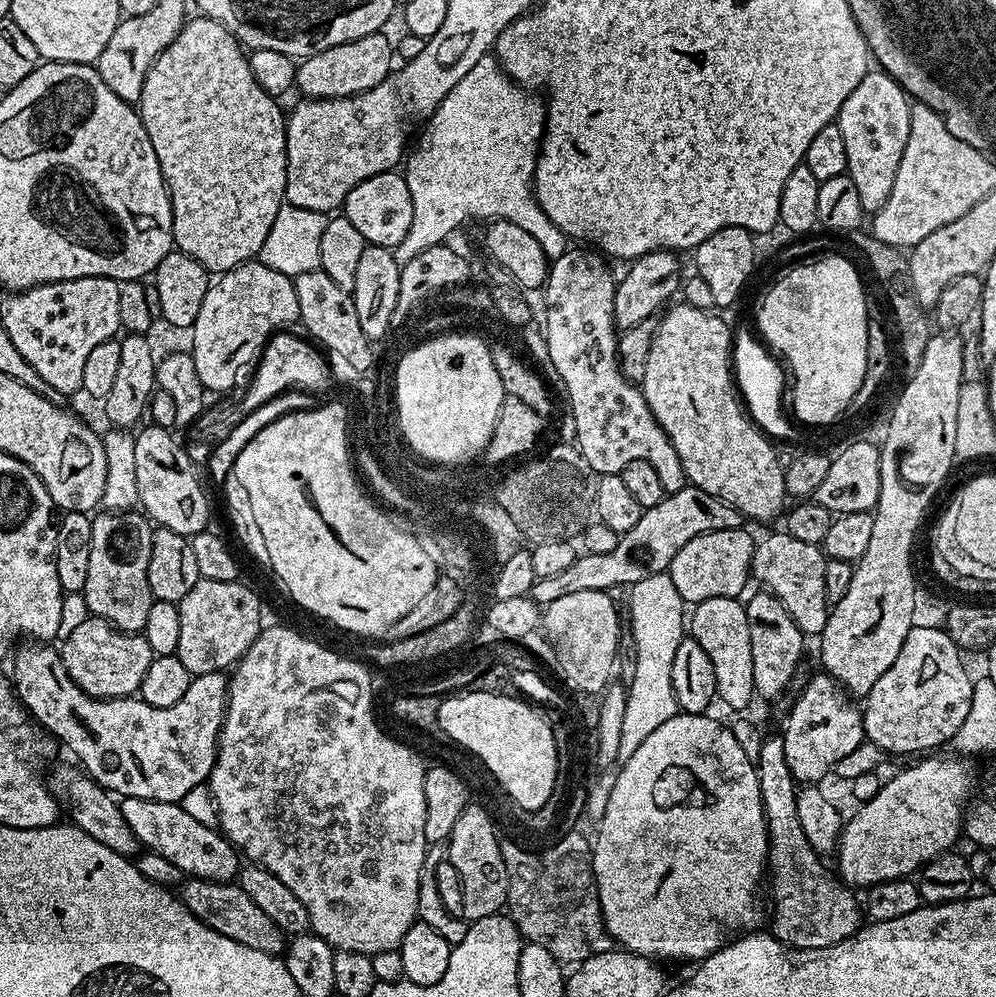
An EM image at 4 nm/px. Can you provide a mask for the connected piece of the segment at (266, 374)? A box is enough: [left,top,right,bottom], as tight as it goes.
[190,334,330,446]

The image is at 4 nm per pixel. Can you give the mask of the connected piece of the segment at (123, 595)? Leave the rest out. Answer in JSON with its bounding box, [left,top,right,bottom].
[83,510,153,633]

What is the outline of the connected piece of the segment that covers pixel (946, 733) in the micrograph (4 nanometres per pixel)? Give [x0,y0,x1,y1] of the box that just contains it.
[863,626,974,754]

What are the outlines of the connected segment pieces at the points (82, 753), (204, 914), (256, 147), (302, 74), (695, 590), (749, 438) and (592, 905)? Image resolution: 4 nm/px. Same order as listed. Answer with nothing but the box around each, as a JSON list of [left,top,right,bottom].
[[10,642,228,804],[183,878,286,956],[138,14,286,274],[296,31,393,100],[667,528,754,606],[642,303,785,521],[500,832,613,966]]

